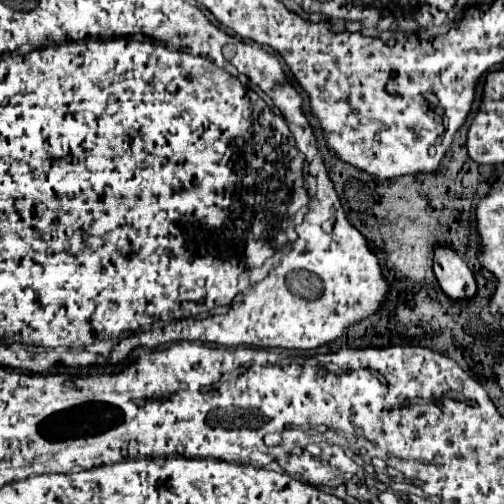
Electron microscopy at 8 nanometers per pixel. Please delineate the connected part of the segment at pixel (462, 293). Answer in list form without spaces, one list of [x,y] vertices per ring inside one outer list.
[[[438,247],[434,253],[434,273],[442,291],[454,299],[472,299],[478,291],[474,273],[468,269],[464,259],[446,247]]]

